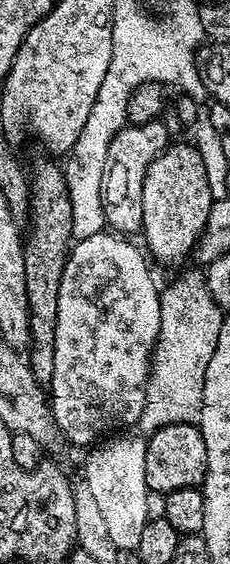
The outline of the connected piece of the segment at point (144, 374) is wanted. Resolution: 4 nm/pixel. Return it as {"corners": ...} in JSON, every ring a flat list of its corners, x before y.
{"corners":[[103,230,95,237,78,239,70,246,69,255,65,258,65,268,63,277,59,281,59,313,55,321,55,373,48,383,48,390,51,392,51,406,53,409,53,419,57,422,58,430,62,436,65,435,73,443,88,448,96,444,102,437,112,436,122,429,129,429,132,425,140,424,143,405,147,397,147,385,149,384,149,369,153,362,153,347,157,344,159,337,159,321,161,320,161,291,159,283,153,280,153,275,149,272,149,267,145,264,147,255,140,246,133,244,128,238,117,233,110,233]]}

